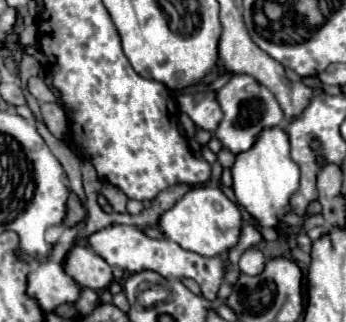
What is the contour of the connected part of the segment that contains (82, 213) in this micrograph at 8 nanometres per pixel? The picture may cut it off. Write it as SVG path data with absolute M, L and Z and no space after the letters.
M71 193L71 197L69 197L69 201L67 201L67 221L63 223L65 227L75 227L77 223L81 223L81 221L85 221L87 217L89 217L89 211L87 211L87 207L85 207L85 203L77 197L77 193Z

